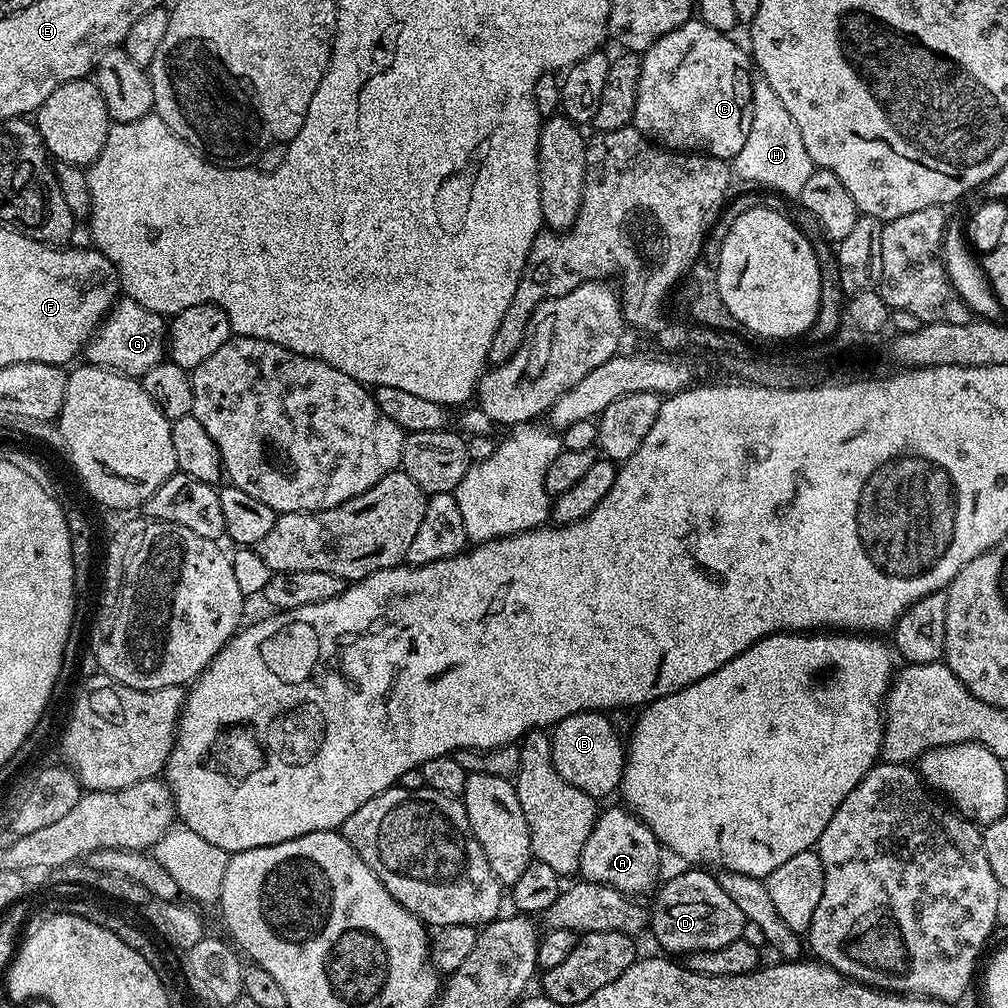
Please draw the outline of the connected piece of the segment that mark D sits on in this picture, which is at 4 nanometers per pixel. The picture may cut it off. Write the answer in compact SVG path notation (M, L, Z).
M708 870L688 871L692 872L680 872L669 880L667 877L655 893L656 905L650 908L650 933L665 948L661 949L668 954L709 952L741 939L745 923L742 910L722 890L715 875Z

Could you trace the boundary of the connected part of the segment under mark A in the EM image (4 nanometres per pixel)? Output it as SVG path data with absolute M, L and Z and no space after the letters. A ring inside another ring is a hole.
M624 806L619 807L608 808L605 812L603 809L597 815L594 830L590 830L590 838L586 838L586 846L582 846L579 875L589 884L605 884L614 890L625 892L627 896L640 898L643 897L643 892L650 891L651 893L661 883L660 852L662 853L662 845L660 839L631 810Z

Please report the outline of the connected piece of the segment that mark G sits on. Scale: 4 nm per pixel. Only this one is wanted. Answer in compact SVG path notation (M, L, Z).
M117 299L111 312L104 317L96 333L85 344L83 355L87 363L96 364L99 368L111 368L113 372L122 372L125 376L139 377L165 359L165 317L146 310L133 300Z

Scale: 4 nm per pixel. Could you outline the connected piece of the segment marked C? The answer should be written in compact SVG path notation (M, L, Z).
M693 18L678 30L672 30L670 34L656 40L654 46L643 53L640 62L638 98L634 102L631 127L669 150L687 150L692 154L707 154L720 160L735 161L738 150L746 146L754 114L754 61L732 39L729 33L714 30L706 26L703 20Z

